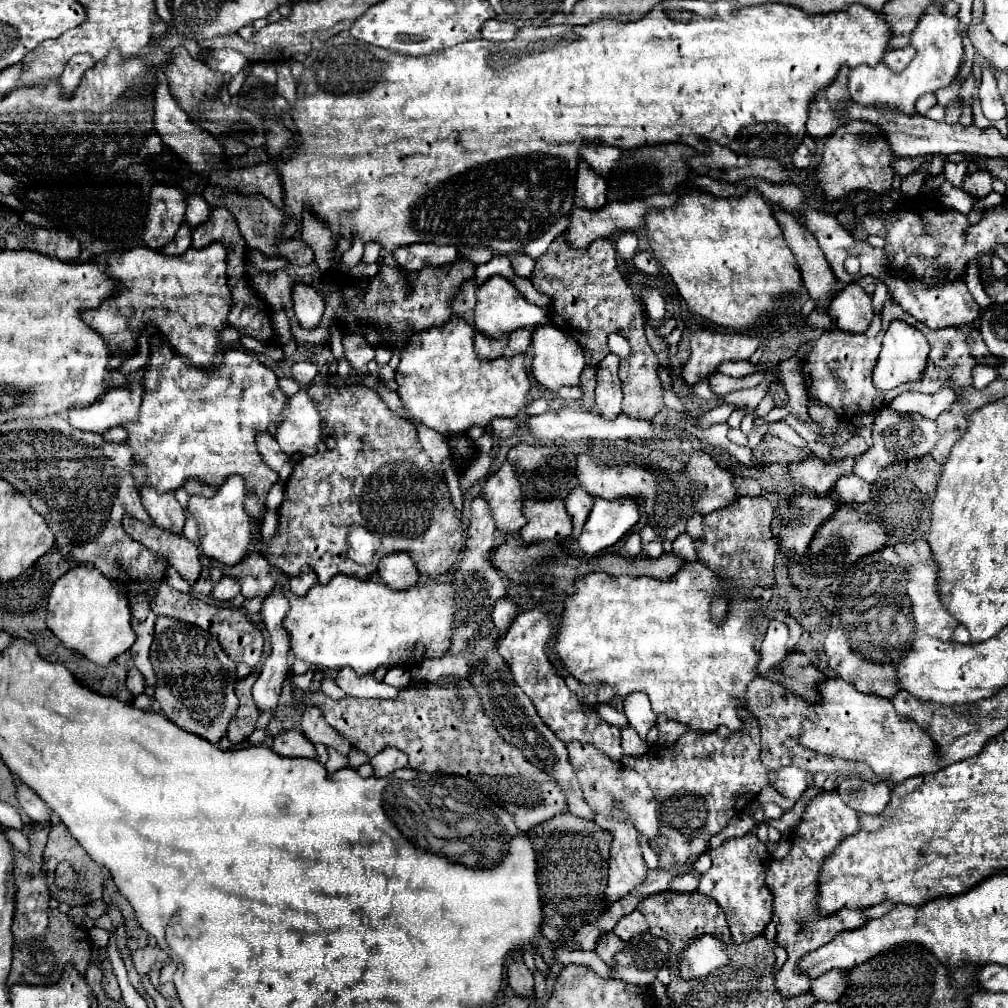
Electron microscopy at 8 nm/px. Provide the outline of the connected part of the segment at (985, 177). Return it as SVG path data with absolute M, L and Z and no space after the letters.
M978 170L974 174L966 174L962 190L968 192L970 196L976 196L976 198L988 196L992 192L992 174L986 172L986 170Z

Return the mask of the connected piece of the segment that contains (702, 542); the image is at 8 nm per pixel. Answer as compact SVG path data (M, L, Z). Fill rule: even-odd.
M758 496L758 498L740 498L732 506L724 510L716 510L708 516L702 516L702 538L694 540L696 556L700 562L708 562L706 566L718 578L726 578L732 586L764 586L774 588L774 563L776 560L776 540L770 530L770 522L774 518L772 504Z

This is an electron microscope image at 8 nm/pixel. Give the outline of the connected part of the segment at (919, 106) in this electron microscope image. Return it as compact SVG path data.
M933 93L925 94L916 102L916 111L920 116L924 116L936 103L936 97Z

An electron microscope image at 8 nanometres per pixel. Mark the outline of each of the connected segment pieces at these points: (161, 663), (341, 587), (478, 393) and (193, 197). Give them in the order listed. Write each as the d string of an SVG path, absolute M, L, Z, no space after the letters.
M158 618L150 660L156 672L156 692L162 712L182 730L216 744L236 716L238 698L234 694L236 664L224 654L212 634L172 618Z
M346 574L334 576L328 584L316 584L304 598L288 592L290 610L284 618L284 630L290 636L290 648L296 658L320 670L354 668L360 676L374 672L378 666L416 666L426 654L448 652L454 632L454 586L452 582L426 582L410 590L392 590L382 582L360 580Z
M454 316L444 326L414 332L408 338L396 368L396 394L410 422L424 424L442 436L464 432L472 426L484 428L496 416L514 418L528 406L530 380L524 358L500 356L492 362L482 362L474 354L474 328Z
M190 194L190 196L186 196L186 222L192 228L202 224L202 222L206 222L208 214L210 214L210 206L204 200L202 194Z

